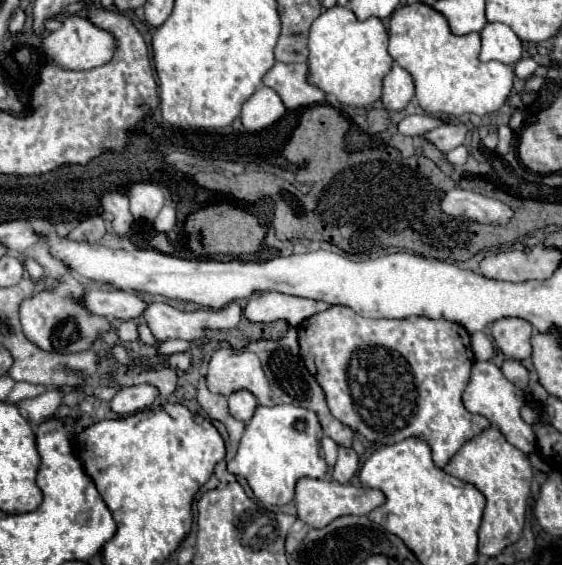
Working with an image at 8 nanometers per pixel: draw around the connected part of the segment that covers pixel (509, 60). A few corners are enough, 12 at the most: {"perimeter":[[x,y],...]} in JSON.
{"perimeter":[[503,23],[481,29],[481,61],[515,65],[523,47]]}

